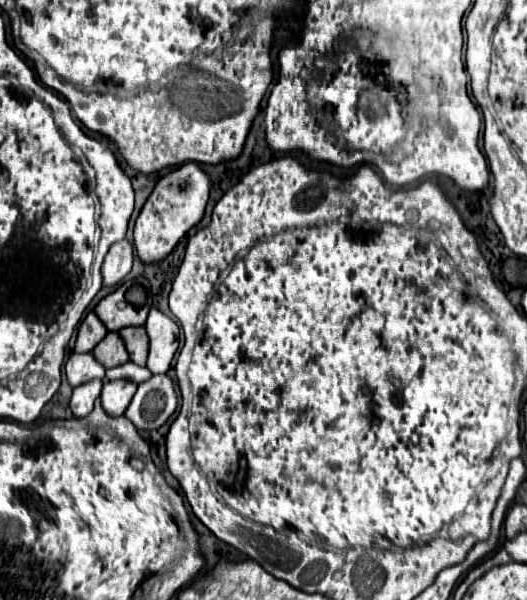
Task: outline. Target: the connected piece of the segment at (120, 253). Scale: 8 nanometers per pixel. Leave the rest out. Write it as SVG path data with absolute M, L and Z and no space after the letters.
M127 239L115 243L105 261L103 261L103 267L101 267L101 275L103 275L103 287L117 287L123 277L131 271L131 263L133 263L133 247Z

